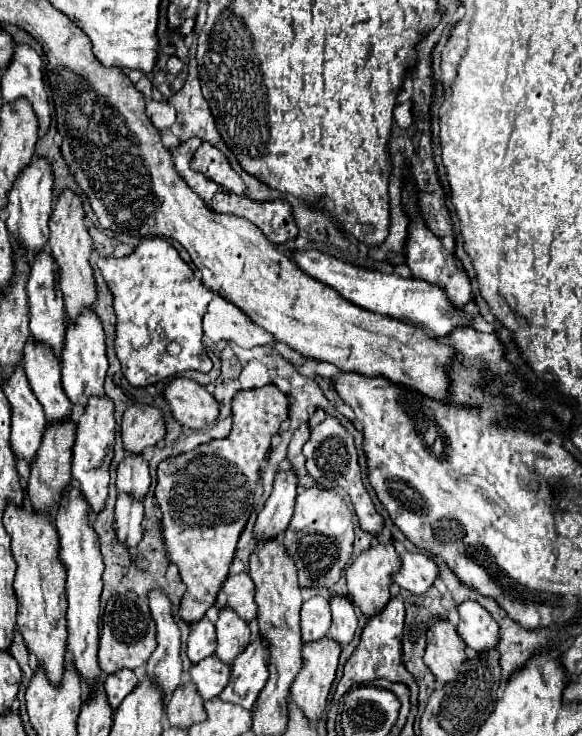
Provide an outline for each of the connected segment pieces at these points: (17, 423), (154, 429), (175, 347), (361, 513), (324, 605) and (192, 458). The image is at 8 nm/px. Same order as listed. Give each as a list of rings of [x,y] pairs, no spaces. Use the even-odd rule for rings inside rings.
[[[17,368],[13,376],[3,382],[3,392],[11,404],[11,448],[27,464],[33,464],[41,446],[47,420],[43,406],[35,398],[23,368]]]
[[[135,404],[123,414],[121,438],[125,452],[141,454],[145,448],[155,446],[165,438],[165,422],[157,408]]]
[[[145,238],[133,254],[125,258],[99,258],[97,266],[113,294],[113,308],[117,314],[117,338],[115,352],[121,362],[121,372],[131,386],[149,386],[157,384],[177,372],[199,370],[209,372],[213,362],[209,360],[203,348],[203,310],[207,310],[207,302],[211,300],[211,292],[203,286],[195,272],[183,262],[179,252],[165,238]]]
[[[327,416],[319,426],[311,430],[311,438],[303,446],[303,454],[307,458],[307,470],[309,474],[325,488],[343,488],[355,508],[355,514],[359,518],[359,526],[363,532],[369,532],[373,536],[379,536],[383,530],[383,518],[375,510],[371,496],[367,494],[363,482],[361,482],[361,472],[357,464],[357,450],[353,446],[353,436],[341,426],[341,422],[333,416]]]
[[[311,596],[301,608],[301,636],[303,642],[315,642],[327,636],[331,626],[329,600],[323,596]]]
[[[267,384],[255,390],[241,390],[233,398],[233,430],[225,440],[211,440],[207,444],[201,444],[191,454],[181,454],[177,458],[169,458],[169,462],[163,460],[159,464],[155,498],[163,512],[161,522],[165,550],[171,562],[179,566],[181,580],[187,584],[179,616],[189,624],[199,622],[205,616],[205,612],[215,604],[217,592],[221,590],[221,584],[229,574],[239,536],[245,530],[249,516],[255,512],[255,488],[259,484],[259,466],[265,460],[267,452],[271,450],[271,438],[279,434],[279,428],[287,418],[289,400],[275,384]]]

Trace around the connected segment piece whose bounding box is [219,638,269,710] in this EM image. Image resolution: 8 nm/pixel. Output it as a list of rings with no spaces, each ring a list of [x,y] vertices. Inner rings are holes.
[[[259,638],[251,642],[251,646],[247,646],[247,650],[239,654],[239,658],[231,664],[229,684],[223,688],[219,698],[243,706],[245,710],[251,710],[269,678],[267,658],[269,658],[267,644]]]

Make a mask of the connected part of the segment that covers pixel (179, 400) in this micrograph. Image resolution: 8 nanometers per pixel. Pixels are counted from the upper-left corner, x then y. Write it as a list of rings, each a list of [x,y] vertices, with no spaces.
[[[175,378],[163,392],[173,418],[191,430],[201,430],[213,424],[219,416],[217,400],[195,380]]]

